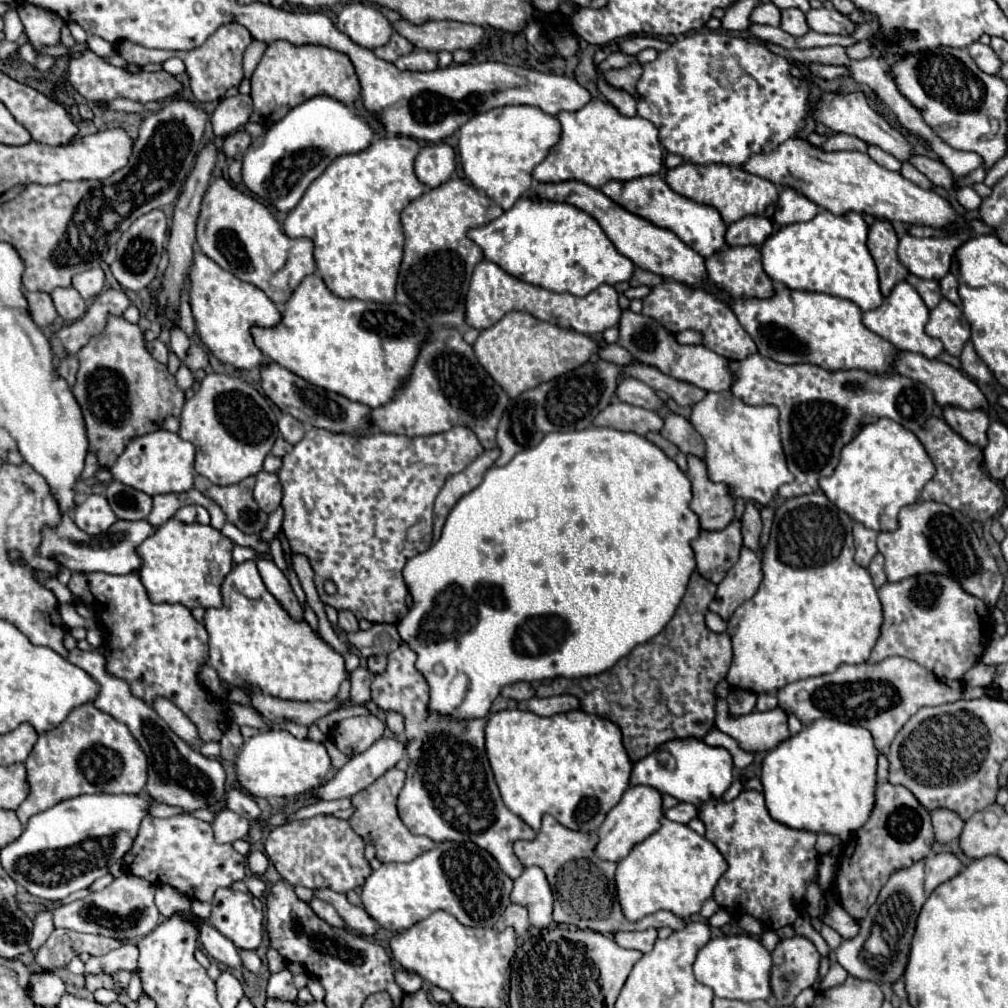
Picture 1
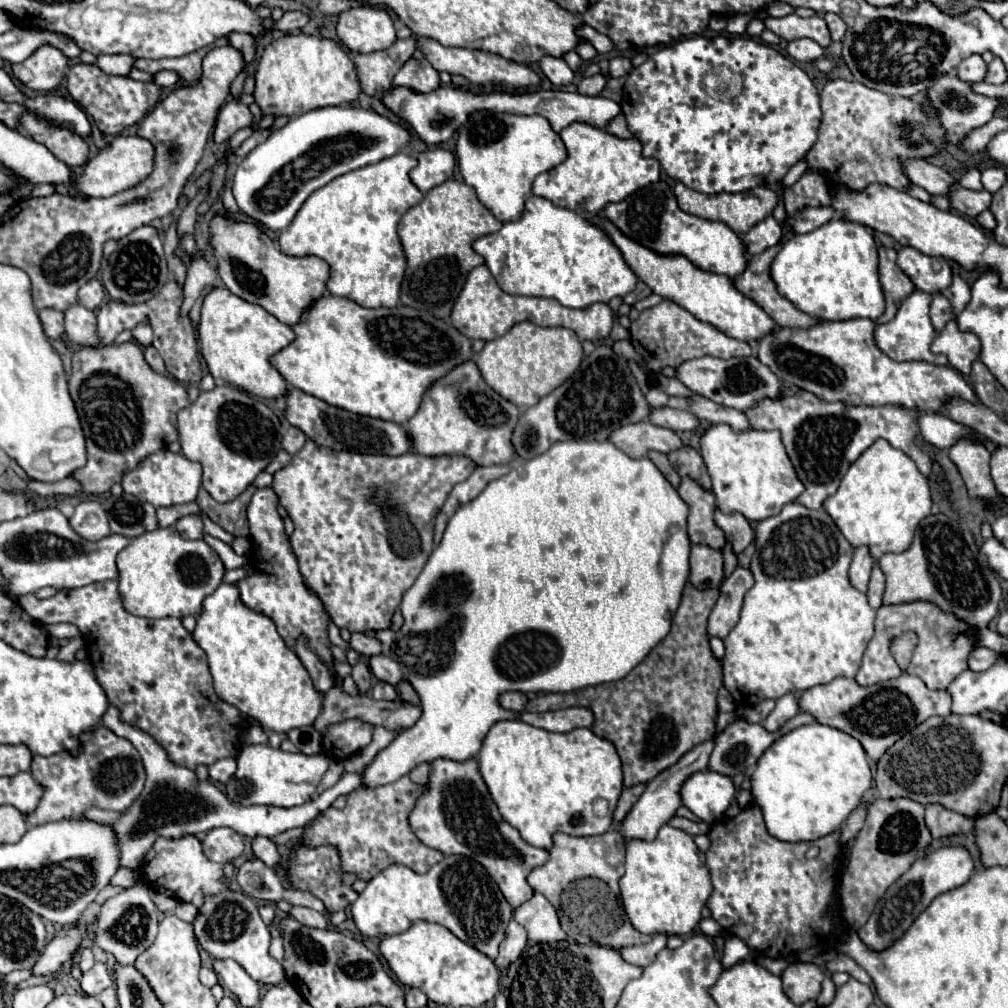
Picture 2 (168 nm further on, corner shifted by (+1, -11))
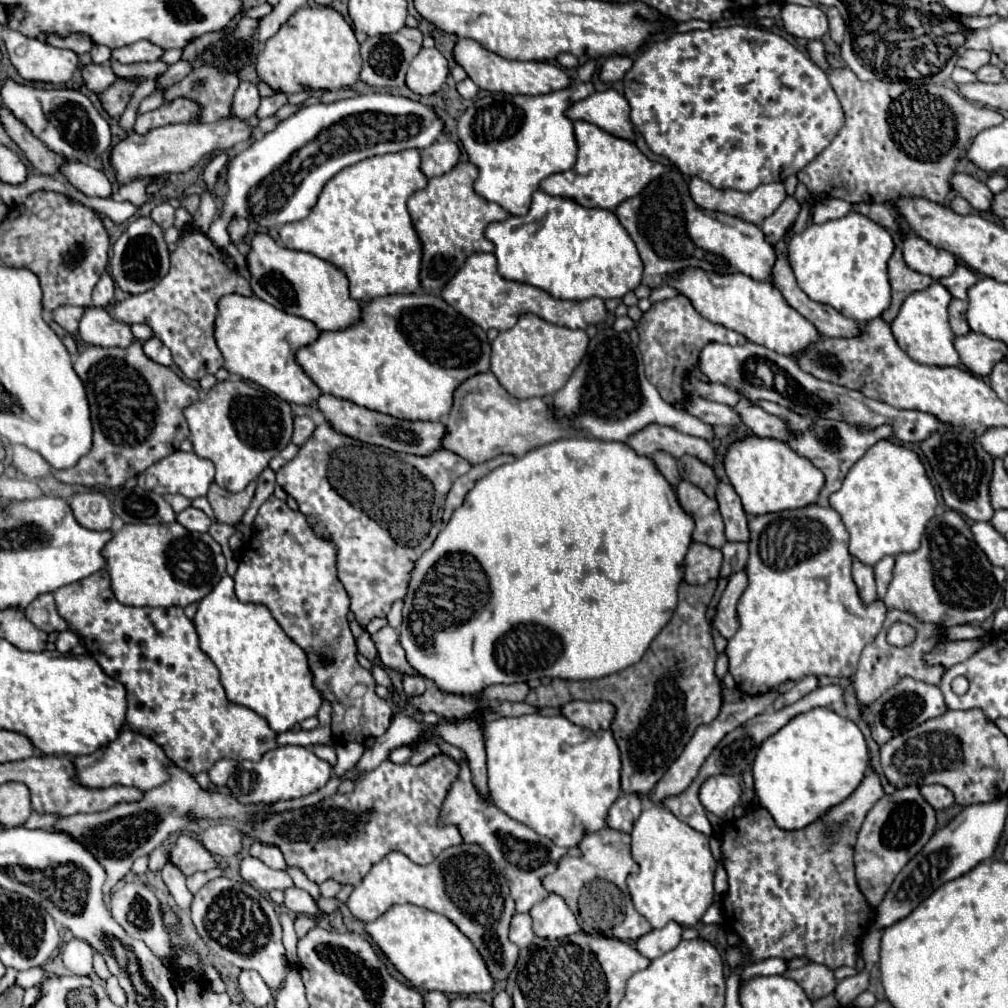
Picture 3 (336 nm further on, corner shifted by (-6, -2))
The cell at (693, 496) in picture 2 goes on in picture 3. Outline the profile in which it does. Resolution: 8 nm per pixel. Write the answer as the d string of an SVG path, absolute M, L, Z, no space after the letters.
M681 481L675 493L677 493L679 505L695 521L693 541L721 549L725 543L725 535L723 535L723 519L721 519L717 501L709 499L703 491L699 491L699 487L687 481Z

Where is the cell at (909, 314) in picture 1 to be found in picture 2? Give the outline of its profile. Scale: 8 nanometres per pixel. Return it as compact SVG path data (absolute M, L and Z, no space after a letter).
M914 290L898 308L896 316L886 322L886 324L878 324L876 330L874 330L874 340L876 340L876 346L886 354L890 356L892 360L924 360L924 362L930 362L930 364L936 364L936 366L946 366L948 360L946 356L938 356L938 354L932 354L930 352L930 342L934 340L934 326L930 322L930 316L928 316L928 308L930 308L930 294L926 292L920 292L920 290Z

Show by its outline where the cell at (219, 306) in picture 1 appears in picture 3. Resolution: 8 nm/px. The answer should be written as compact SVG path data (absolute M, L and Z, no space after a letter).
M225 295L219 301L215 339L225 357L225 369L231 375L241 375L247 381L263 385L271 393L283 397L287 403L311 405L321 397L321 389L295 361L297 351L305 345L311 345L319 333L321 331L315 327L315 323L289 315L257 297Z

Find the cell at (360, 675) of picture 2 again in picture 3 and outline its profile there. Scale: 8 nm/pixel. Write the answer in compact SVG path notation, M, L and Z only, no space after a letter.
M363 631L363 633L359 635L359 639L357 639L357 647L359 647L359 653L361 653L363 657L367 657L367 659L371 659L371 661L377 657L375 643L373 643L373 639L371 639L371 635L369 635L367 631Z

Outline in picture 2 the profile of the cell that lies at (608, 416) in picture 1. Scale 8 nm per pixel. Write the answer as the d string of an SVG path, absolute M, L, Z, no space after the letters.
M644 420L640 424L624 424L616 428L616 432L608 436L608 440L632 458L642 458L648 454L648 450L666 454L682 446L682 440L672 430L654 426Z

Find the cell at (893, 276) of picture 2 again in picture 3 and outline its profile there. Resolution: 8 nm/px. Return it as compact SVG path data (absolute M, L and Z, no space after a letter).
M899 247L895 249L895 253L889 261L889 281L891 281L893 301L891 301L891 307L881 315L881 319L885 323L893 323L893 319L899 315L899 309L901 309L903 301L907 299L907 295L921 291L921 289L927 289L931 283L935 283L931 277L909 269L907 263L903 261Z

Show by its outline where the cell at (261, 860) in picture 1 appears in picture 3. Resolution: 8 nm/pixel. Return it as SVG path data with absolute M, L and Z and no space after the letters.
M245 857L239 865L239 875L245 883L249 883L255 889L271 891L271 889L289 889L293 887L293 879L285 871L277 871L267 867L263 861L255 857Z

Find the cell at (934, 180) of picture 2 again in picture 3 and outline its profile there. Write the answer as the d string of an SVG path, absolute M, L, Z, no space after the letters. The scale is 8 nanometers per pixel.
M955 173L951 183L953 183L953 191L957 195L965 197L977 211L991 211L993 193L989 191L989 187L985 183L977 181L965 173Z

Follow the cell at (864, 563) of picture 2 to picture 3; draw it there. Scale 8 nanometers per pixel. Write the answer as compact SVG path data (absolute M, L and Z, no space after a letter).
M853 559L853 581L855 581L859 597L861 597L861 601L865 605L869 605L869 603L873 603L877 599L875 579L873 579L873 567L863 565L861 561Z

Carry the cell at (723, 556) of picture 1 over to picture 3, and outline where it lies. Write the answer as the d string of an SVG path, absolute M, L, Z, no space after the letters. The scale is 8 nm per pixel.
M691 543L683 559L683 581L689 585L703 585L709 579L719 577L723 555L719 549L703 543Z

